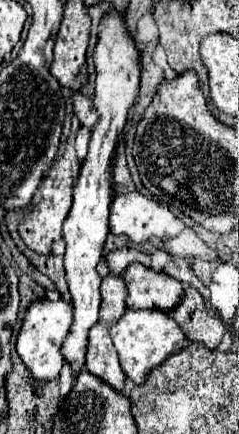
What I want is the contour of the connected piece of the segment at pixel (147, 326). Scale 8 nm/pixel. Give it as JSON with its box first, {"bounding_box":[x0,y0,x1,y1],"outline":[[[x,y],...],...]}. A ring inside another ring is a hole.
{"bounding_box":[110,311,186,385],"outline":[[[126,311],[118,325],[110,329],[110,335],[118,351],[122,371],[136,385],[142,385],[150,371],[160,367],[170,355],[180,353],[186,339],[178,323],[174,323],[170,315],[162,315],[162,311]]]}

